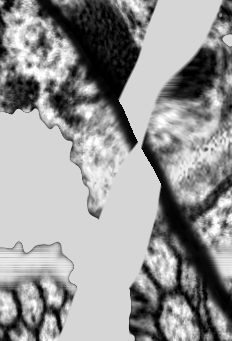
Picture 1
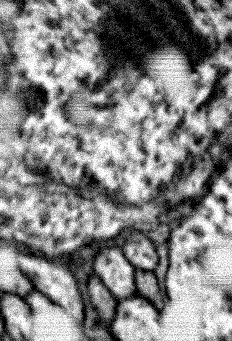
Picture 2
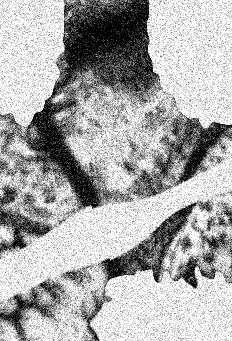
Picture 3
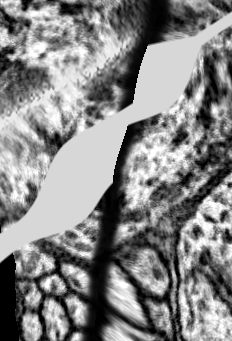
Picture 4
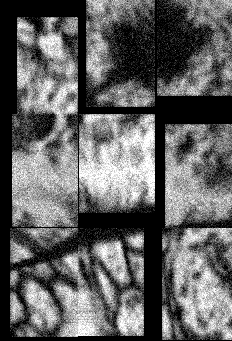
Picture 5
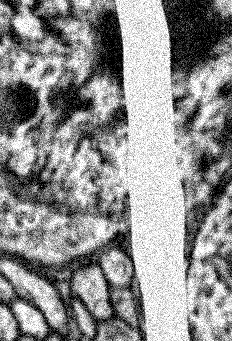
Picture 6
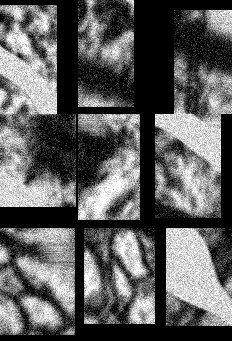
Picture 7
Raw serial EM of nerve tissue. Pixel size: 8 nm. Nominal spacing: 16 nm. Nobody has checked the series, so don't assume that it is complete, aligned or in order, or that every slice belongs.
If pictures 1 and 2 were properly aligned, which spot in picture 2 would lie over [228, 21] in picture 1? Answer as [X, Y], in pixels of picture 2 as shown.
[220, 10]

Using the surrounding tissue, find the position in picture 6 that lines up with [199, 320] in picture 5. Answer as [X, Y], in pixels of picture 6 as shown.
[214, 336]

